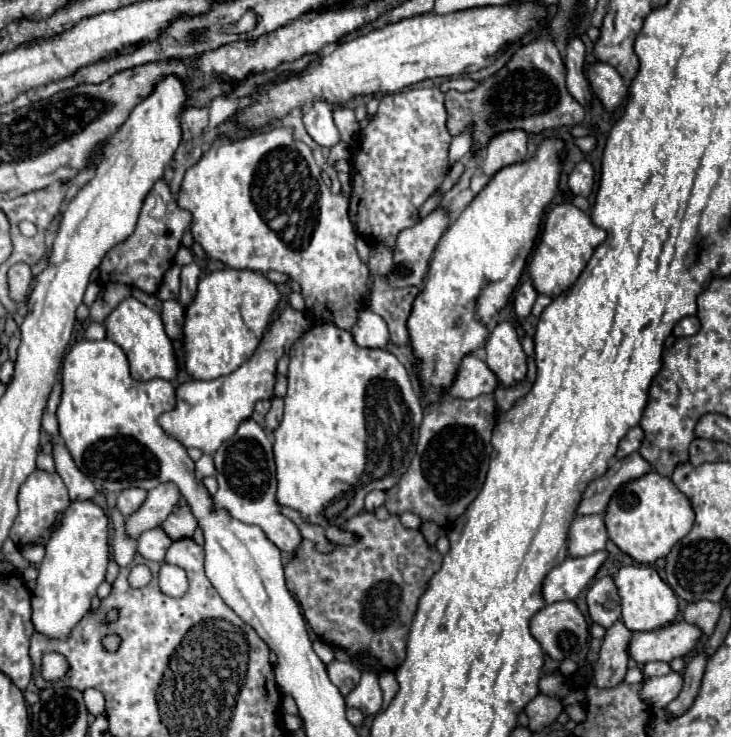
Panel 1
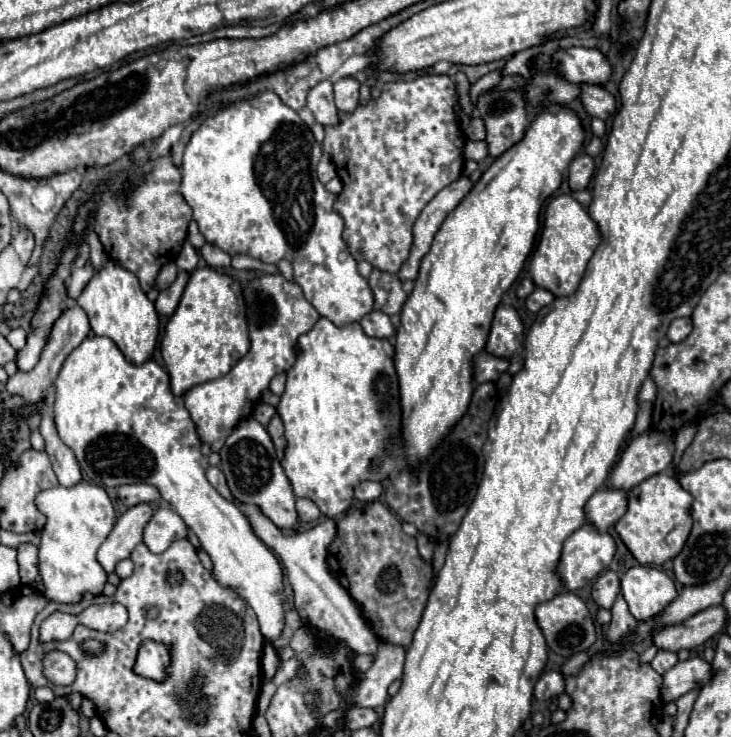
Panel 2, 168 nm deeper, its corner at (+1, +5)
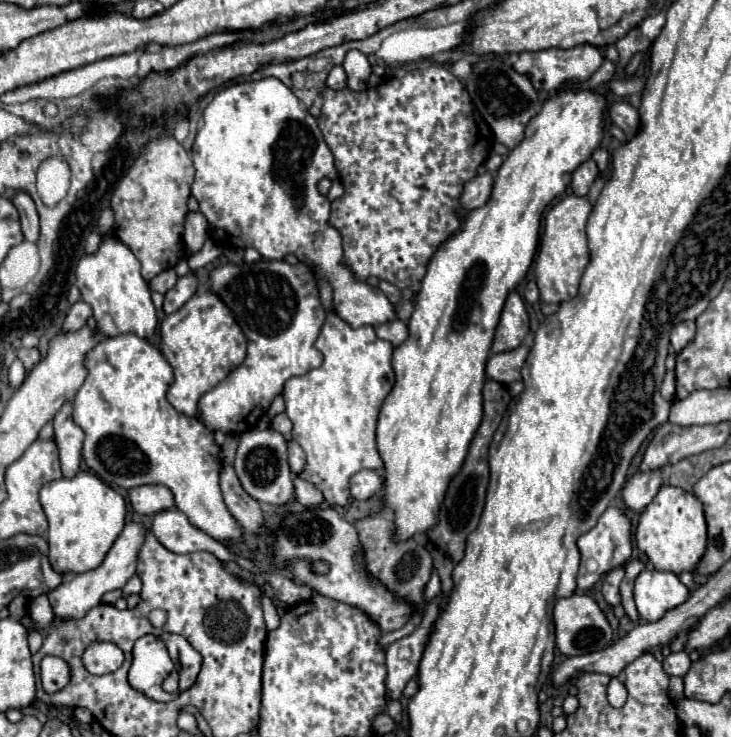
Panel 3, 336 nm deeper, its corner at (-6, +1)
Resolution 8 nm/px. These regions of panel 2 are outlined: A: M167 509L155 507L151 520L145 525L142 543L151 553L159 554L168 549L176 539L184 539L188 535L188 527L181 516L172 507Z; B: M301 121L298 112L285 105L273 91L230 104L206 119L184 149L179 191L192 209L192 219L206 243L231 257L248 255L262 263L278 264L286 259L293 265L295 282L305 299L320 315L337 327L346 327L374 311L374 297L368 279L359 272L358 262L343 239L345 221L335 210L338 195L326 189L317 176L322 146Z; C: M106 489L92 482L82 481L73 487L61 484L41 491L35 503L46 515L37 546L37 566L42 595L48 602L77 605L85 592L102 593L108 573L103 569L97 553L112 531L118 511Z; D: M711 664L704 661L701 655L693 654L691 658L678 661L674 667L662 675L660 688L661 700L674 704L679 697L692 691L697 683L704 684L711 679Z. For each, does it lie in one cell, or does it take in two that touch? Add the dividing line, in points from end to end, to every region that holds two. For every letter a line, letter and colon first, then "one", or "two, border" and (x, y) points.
A: one
B: one
C: one
D: one

